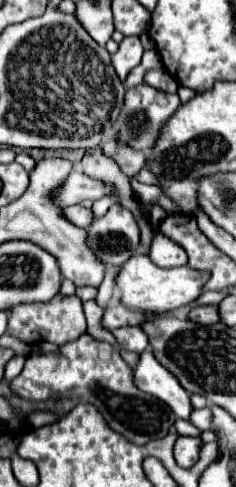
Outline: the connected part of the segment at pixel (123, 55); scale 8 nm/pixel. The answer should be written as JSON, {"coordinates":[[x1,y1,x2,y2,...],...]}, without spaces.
{"coordinates":[[129,36,129,38,123,38,123,42,119,44,119,50,117,54,111,56,113,60,113,68,117,72,117,76,121,78,121,82,125,82,127,74,141,64,141,56,143,56,143,46,141,46,141,40,137,36]]}

